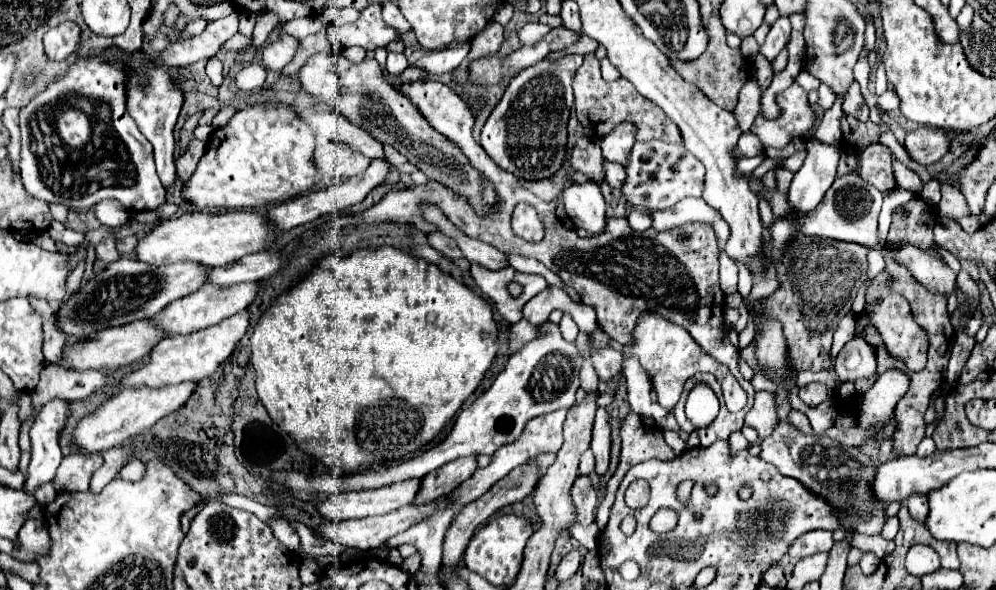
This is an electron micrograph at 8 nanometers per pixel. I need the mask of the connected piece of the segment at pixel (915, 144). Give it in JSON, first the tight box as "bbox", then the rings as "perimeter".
{"bbox":[906,126,952,164],"perimeter":[[[922,126],[906,136],[906,150],[918,164],[934,164],[950,150],[948,132],[952,130],[938,130],[930,126]]]}

